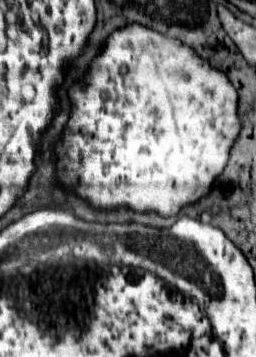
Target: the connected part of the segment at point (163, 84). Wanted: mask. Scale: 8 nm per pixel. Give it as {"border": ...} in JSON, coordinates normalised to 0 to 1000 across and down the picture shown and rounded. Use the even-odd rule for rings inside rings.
{"border":[[[496,73],[488,84],[457,84],[457,95],[441,95],[441,106],[426,106],[426,118],[410,118],[410,140],[395,146],[395,157],[379,157],[355,179],[355,202],[340,213],[340,246],[332,258],[309,246],[285,246],[277,258],[277,280],[285,280],[285,364],[262,350],[246,367],[238,403],[215,412],[242,412],[227,426],[230,457],[230,510],[293,524],[309,538],[309,549],[324,549],[332,560],[355,566],[355,577],[371,583],[512,583],[535,594],[566,594],[566,588],[605,588],[629,605],[676,605],[691,599],[723,571],[754,571],[785,555],[785,543],[801,543],[801,532],[816,532],[816,510],[832,510],[832,499],[848,499],[848,487],[871,482],[879,459],[887,459],[887,431],[902,403],[918,398],[926,375],[934,375],[934,331],[926,331],[926,258],[902,241],[902,230],[887,224],[879,207],[848,202],[840,190],[816,185],[809,168],[777,162],[770,151],[754,151],[754,140],[738,140],[738,129],[707,129],[707,118],[691,118],[684,106],[629,106],[629,95],[598,95],[598,84],[566,84],[566,73]],[[340,387],[340,403],[316,415],[305,389]]]}

